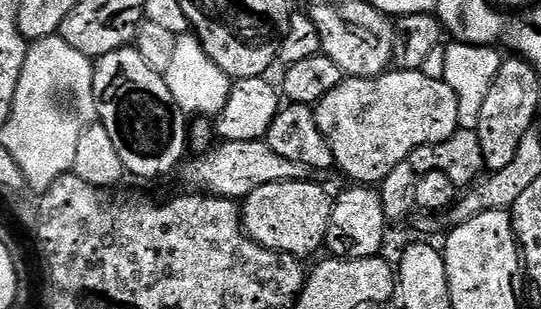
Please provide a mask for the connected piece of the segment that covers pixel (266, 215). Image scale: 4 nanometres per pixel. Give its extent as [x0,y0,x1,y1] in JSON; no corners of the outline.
[242,179,333,258]

